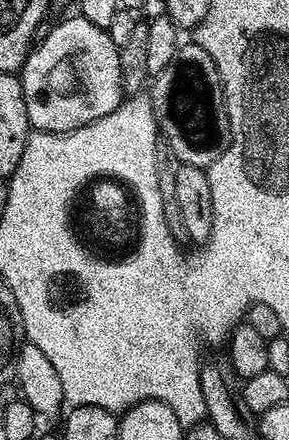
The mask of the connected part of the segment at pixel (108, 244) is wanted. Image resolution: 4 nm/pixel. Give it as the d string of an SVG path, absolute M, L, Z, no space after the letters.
M94 179L81 188L79 205L80 201L81 213L89 224L82 227L81 233L79 229L83 251L92 257L99 257L101 263L124 263L137 248L139 238L144 232L132 184L126 183L123 179L112 183Z

